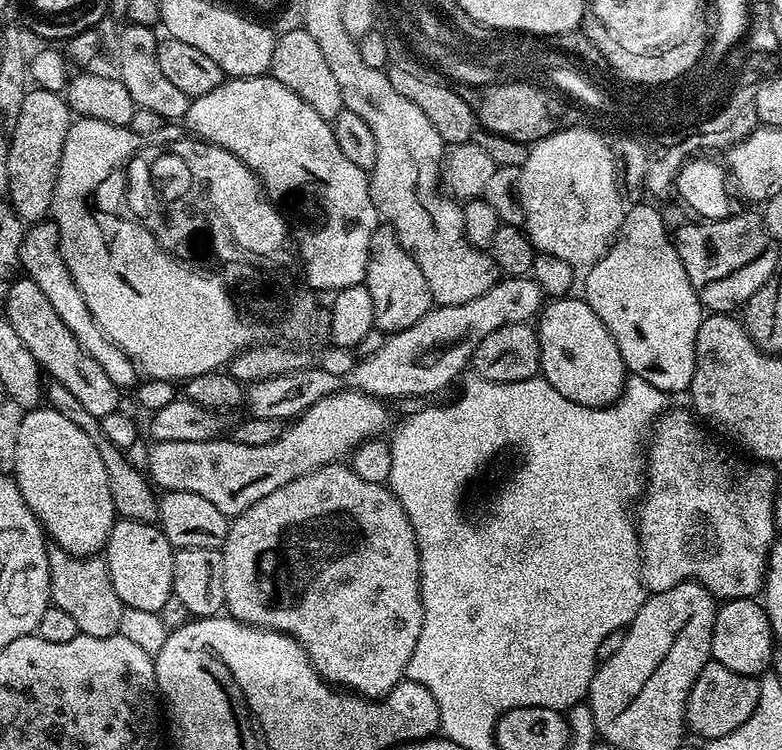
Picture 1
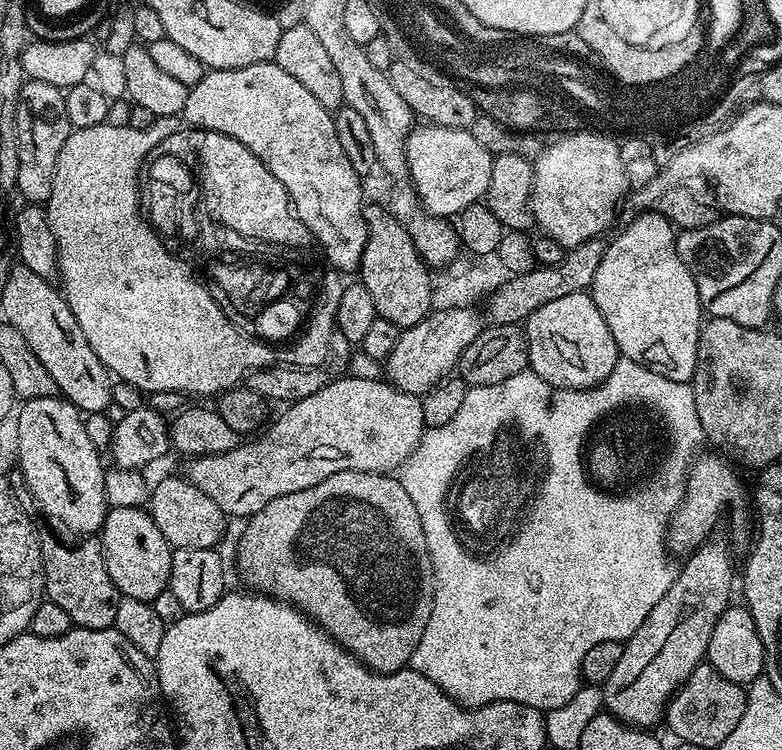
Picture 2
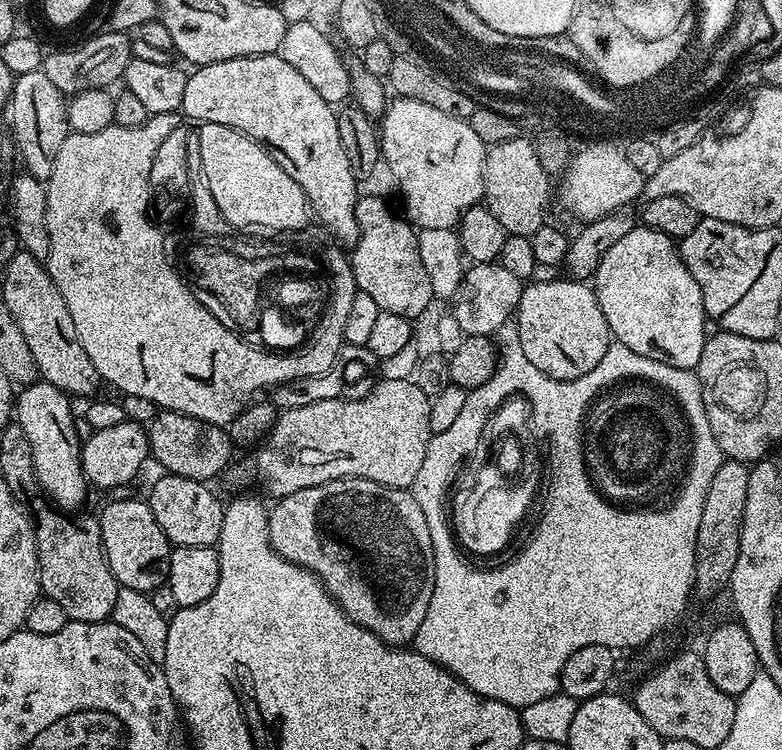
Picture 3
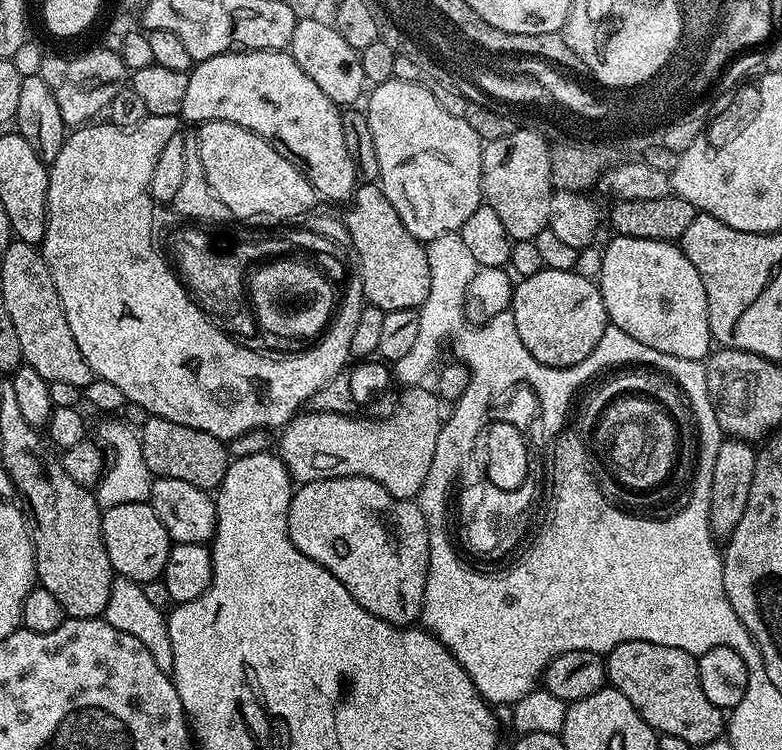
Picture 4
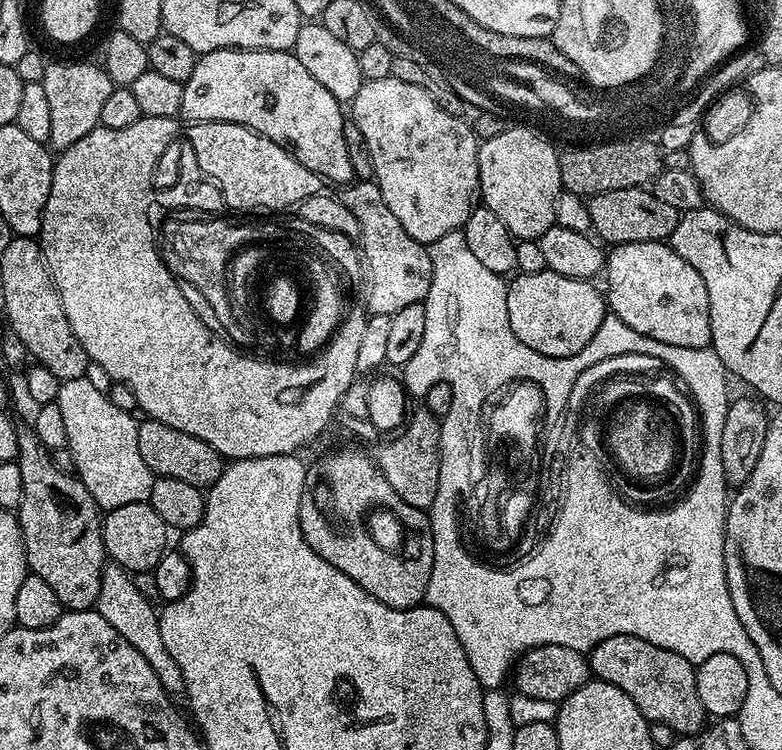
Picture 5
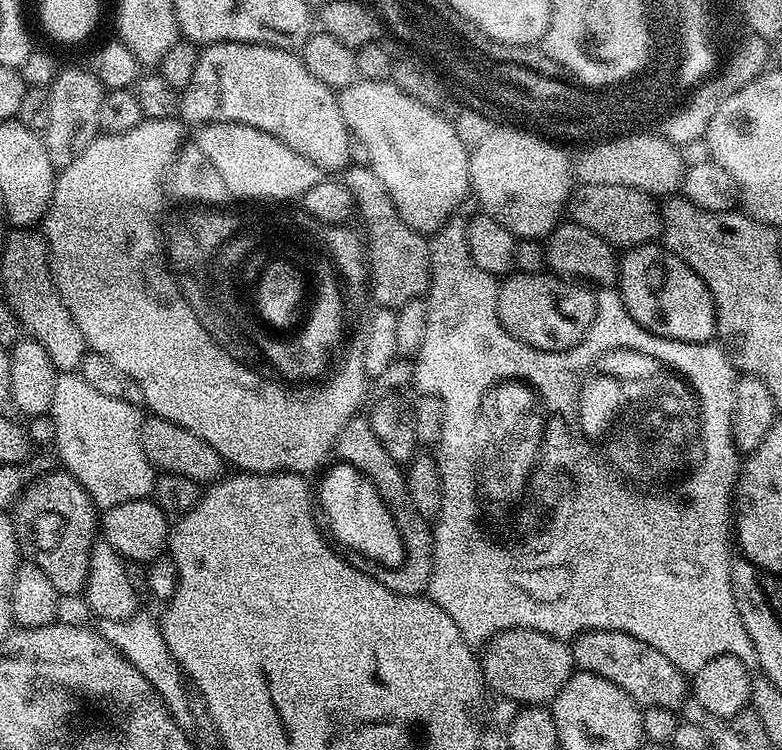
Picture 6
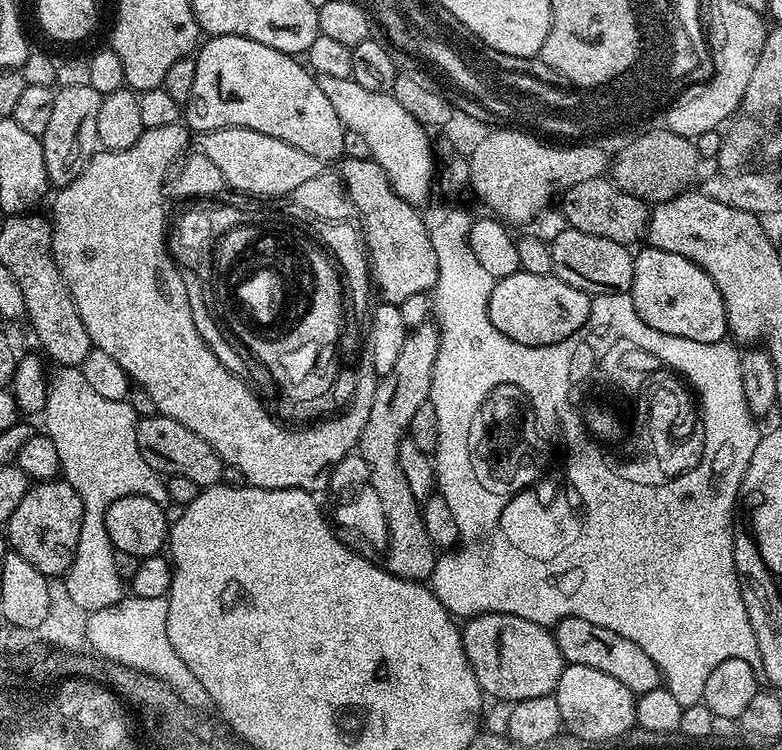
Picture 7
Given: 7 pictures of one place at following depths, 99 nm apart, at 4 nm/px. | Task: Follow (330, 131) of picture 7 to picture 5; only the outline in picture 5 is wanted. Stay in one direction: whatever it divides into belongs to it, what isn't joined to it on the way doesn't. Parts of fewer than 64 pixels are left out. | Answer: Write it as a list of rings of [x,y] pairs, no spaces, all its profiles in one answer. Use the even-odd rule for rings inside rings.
[[[223,48],[203,53],[194,66],[194,74],[184,83],[182,110],[180,116],[185,121],[221,120],[231,124],[245,124],[253,128],[259,136],[270,138],[278,146],[287,148],[306,170],[314,170],[321,181],[328,180],[335,186],[343,186],[353,179],[350,154],[346,150],[344,126],[346,112],[341,101],[325,90],[310,73],[302,67],[302,62],[291,52],[265,52],[243,48]]]

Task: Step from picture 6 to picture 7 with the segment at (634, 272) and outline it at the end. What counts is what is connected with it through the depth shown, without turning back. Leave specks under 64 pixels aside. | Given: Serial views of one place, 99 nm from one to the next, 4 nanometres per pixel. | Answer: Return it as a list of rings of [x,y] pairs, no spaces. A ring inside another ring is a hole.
[[[644,246],[641,252],[634,256],[634,278],[630,293],[634,306],[642,318],[654,330],[662,330],[662,334],[674,334],[678,338],[690,338],[690,342],[706,342],[713,344],[725,339],[729,335],[728,319],[726,318],[726,306],[722,302],[722,294],[718,286],[690,258],[682,258],[682,254],[670,254],[670,250],[658,250],[651,246]]]

